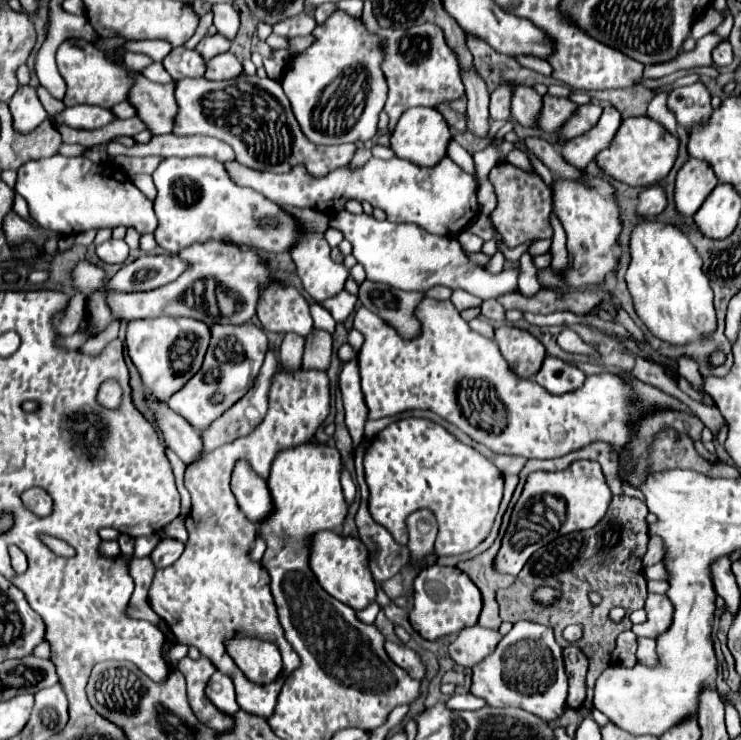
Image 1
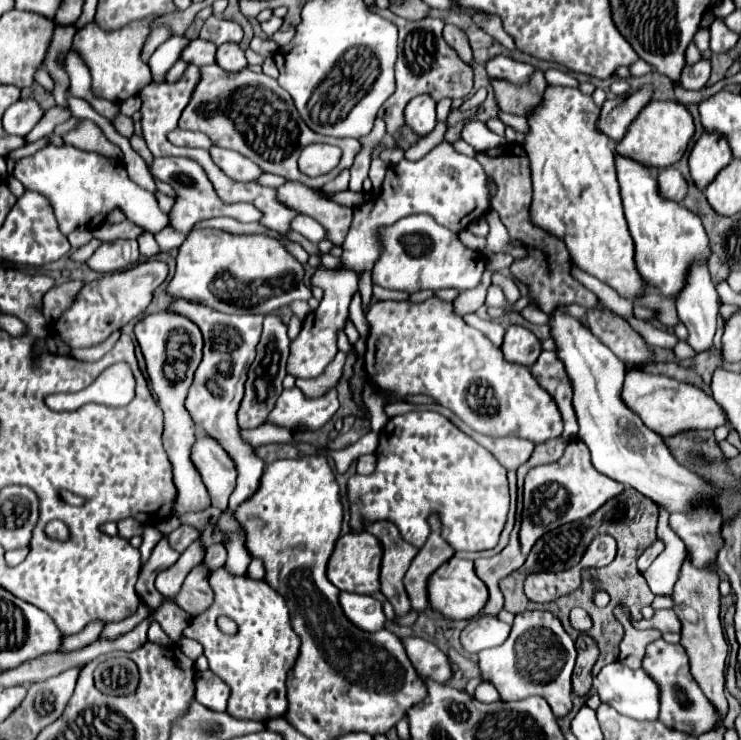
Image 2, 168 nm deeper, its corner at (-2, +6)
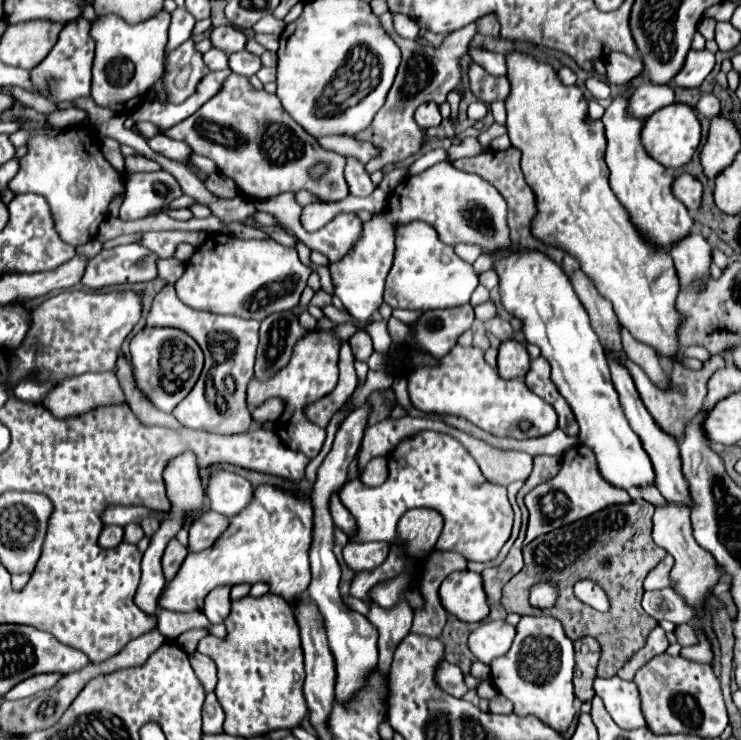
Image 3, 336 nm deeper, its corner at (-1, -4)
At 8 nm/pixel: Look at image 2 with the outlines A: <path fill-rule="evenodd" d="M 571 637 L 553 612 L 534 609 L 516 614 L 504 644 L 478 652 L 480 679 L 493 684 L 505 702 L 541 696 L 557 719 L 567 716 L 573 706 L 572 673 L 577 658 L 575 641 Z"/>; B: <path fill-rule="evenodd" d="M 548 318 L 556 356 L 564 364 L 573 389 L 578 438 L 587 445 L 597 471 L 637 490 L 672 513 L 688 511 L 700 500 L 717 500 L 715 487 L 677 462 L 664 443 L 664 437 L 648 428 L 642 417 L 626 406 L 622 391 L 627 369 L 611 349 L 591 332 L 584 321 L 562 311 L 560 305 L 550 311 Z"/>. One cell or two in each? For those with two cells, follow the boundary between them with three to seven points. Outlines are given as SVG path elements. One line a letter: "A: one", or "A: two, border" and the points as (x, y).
A: one
B: one

